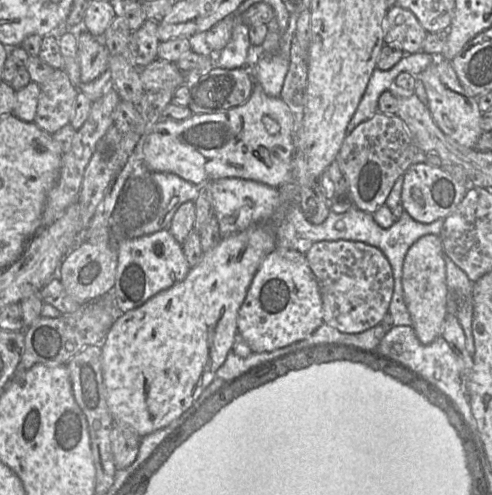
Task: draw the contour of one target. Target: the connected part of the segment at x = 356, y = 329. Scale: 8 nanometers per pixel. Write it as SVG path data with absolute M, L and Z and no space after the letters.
M350 240L320 241L305 254L310 269L320 285L323 320L344 333L360 333L378 325L386 313L393 294L391 265L377 248Z

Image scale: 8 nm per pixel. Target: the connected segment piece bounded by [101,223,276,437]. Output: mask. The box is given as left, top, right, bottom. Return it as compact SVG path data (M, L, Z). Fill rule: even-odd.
M269 223L255 224L223 237L215 248L203 254L200 263L190 269L184 280L116 320L102 343L101 356L106 402L114 422L129 426L143 437L169 425L194 403L232 350L240 307L262 261L275 249L275 231Z

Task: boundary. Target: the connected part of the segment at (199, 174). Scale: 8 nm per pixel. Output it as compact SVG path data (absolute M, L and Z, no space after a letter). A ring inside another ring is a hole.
M257 81L254 82L251 96L242 105L219 113L192 114L191 117L182 121L160 119L146 135L142 162L151 171L173 173L197 186L206 181L236 177L278 188L291 177L294 156L293 125L294 119L288 105L280 96L267 95ZM264 116L270 116L279 124L277 134L268 132L263 123Z

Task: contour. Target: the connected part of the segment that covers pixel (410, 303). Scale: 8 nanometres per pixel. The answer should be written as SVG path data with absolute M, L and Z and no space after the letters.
M426 234L414 242L404 258L402 287L404 302L412 319L412 327L419 341L430 344L441 335L447 315L448 286L446 265L441 239L435 234Z

